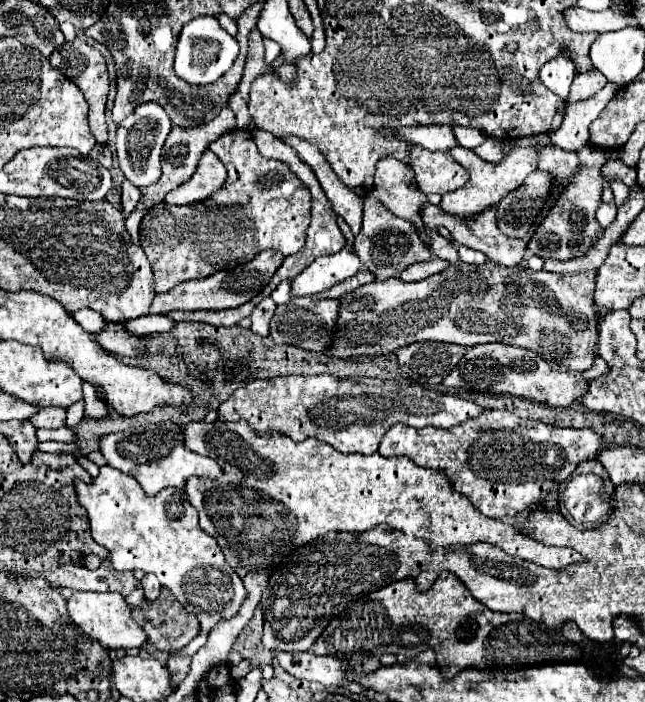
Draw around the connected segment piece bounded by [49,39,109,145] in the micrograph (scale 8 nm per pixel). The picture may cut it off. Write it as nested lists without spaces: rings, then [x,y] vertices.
[[[75,39],[75,41],[67,41],[67,43],[63,43],[63,47],[55,49],[55,53],[51,53],[49,61],[55,69],[59,69],[65,77],[73,79],[79,85],[79,89],[83,91],[83,95],[87,97],[87,103],[89,103],[91,133],[95,135],[97,143],[105,145],[107,139],[109,139],[107,119],[105,119],[105,101],[107,101],[107,93],[109,93],[109,75],[107,75],[105,57],[95,47],[87,45],[83,39]]]

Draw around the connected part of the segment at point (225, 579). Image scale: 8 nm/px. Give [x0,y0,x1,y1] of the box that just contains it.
[75,465,247,637]

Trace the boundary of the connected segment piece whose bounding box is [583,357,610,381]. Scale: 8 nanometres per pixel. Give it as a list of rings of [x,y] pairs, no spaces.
[[[595,357],[593,367],[583,373],[583,379],[585,381],[593,381],[593,379],[599,379],[599,377],[603,377],[603,375],[607,375],[609,372],[610,369],[607,363],[601,357]]]

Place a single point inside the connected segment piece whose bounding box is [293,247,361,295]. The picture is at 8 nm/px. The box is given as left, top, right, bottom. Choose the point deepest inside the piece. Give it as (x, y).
(324, 272)

